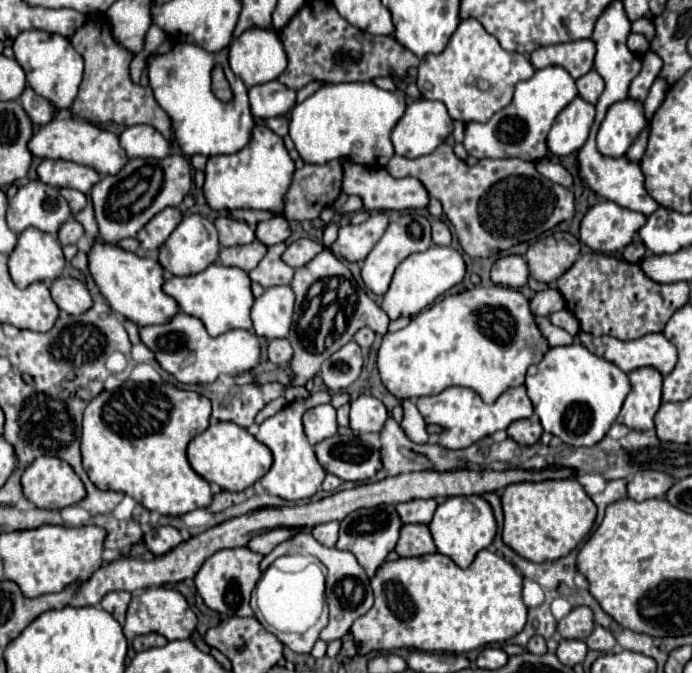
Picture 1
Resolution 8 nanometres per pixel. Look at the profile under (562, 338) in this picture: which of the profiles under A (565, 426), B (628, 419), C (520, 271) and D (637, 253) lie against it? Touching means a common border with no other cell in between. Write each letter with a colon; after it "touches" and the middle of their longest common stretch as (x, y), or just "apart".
A: touches (561, 346)
B: apart
C: apart
D: apart

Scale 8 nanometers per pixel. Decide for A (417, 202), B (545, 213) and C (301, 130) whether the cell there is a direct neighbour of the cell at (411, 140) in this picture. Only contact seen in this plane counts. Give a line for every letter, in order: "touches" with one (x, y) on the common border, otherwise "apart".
A: apart
B: touches (419, 156)
C: touches (394, 127)

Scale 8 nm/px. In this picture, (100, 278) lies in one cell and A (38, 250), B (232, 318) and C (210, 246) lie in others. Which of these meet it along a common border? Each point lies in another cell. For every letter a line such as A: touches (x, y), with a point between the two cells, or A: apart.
A: apart
B: touches (169, 294)
C: touches (160, 263)

